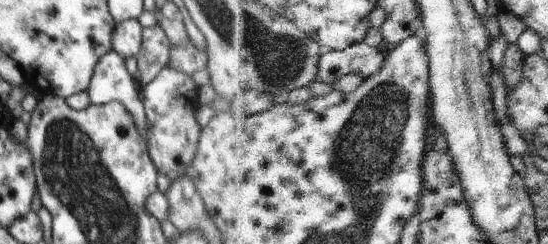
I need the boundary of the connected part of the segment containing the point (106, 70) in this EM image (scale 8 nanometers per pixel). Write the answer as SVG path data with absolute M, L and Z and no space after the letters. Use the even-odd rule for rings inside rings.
M113 49L99 58L86 91L93 105L101 106L108 102L123 104L133 114L137 132L147 141L147 119L141 87L125 68L125 61Z

